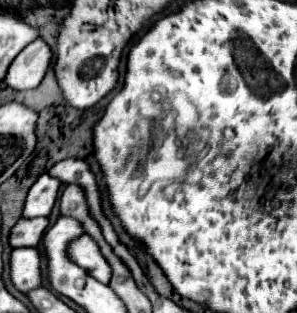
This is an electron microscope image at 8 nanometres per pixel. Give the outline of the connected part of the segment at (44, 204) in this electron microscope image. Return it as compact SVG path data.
M42 174L34 182L34 186L28 190L26 206L24 206L22 216L24 218L48 216L50 210L52 210L52 206L54 206L54 202L56 202L58 188L60 188L60 182L56 178L52 178L50 174Z

